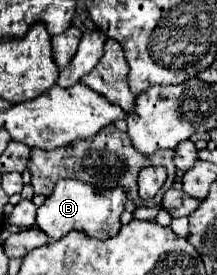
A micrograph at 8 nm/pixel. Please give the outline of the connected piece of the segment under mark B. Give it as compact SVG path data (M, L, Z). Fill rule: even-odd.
M75 178L57 182L53 194L37 210L37 226L53 240L63 238L71 230L89 232L89 236L115 236L121 230L121 214L125 212L127 194L123 188L97 188Z

